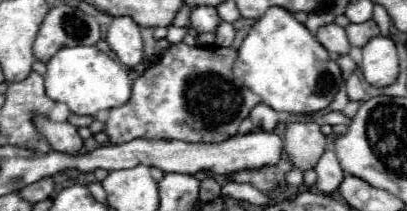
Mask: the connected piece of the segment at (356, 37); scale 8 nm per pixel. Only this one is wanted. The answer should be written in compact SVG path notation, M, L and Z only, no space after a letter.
M370 19L370 21L366 21L366 23L360 23L360 25L354 25L354 23L350 23L348 27L346 27L346 35L348 35L348 41L350 41L350 45L354 45L354 47L364 47L372 37L376 37L380 31L378 31L378 25Z

